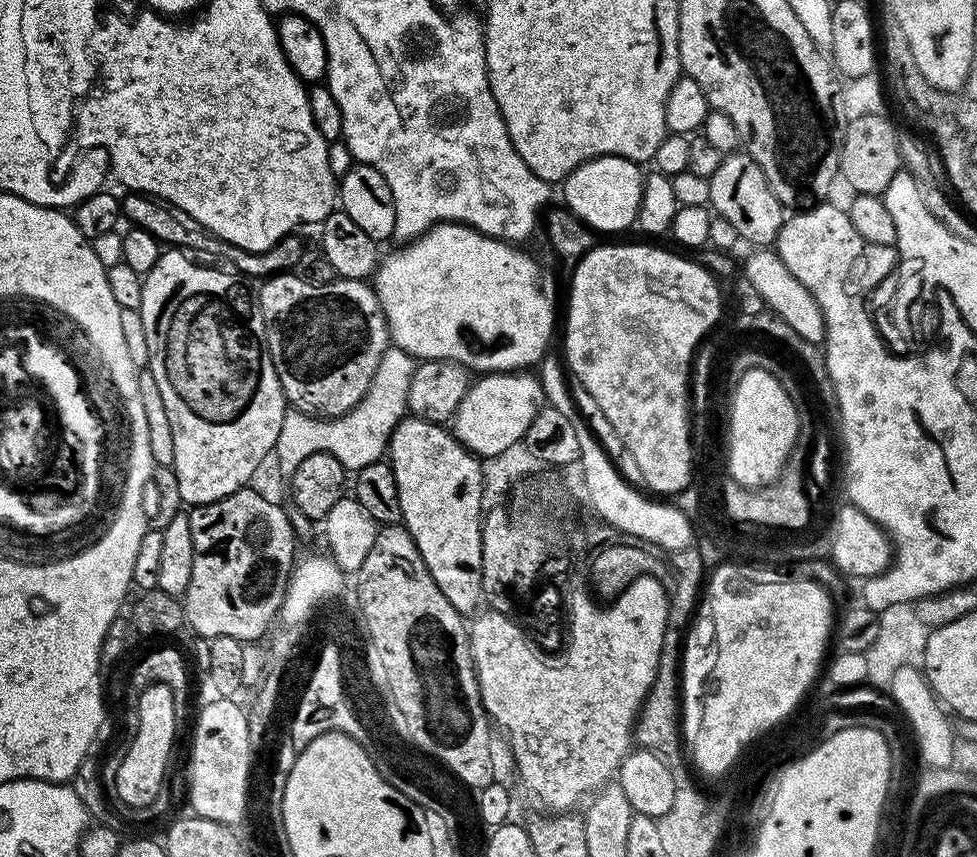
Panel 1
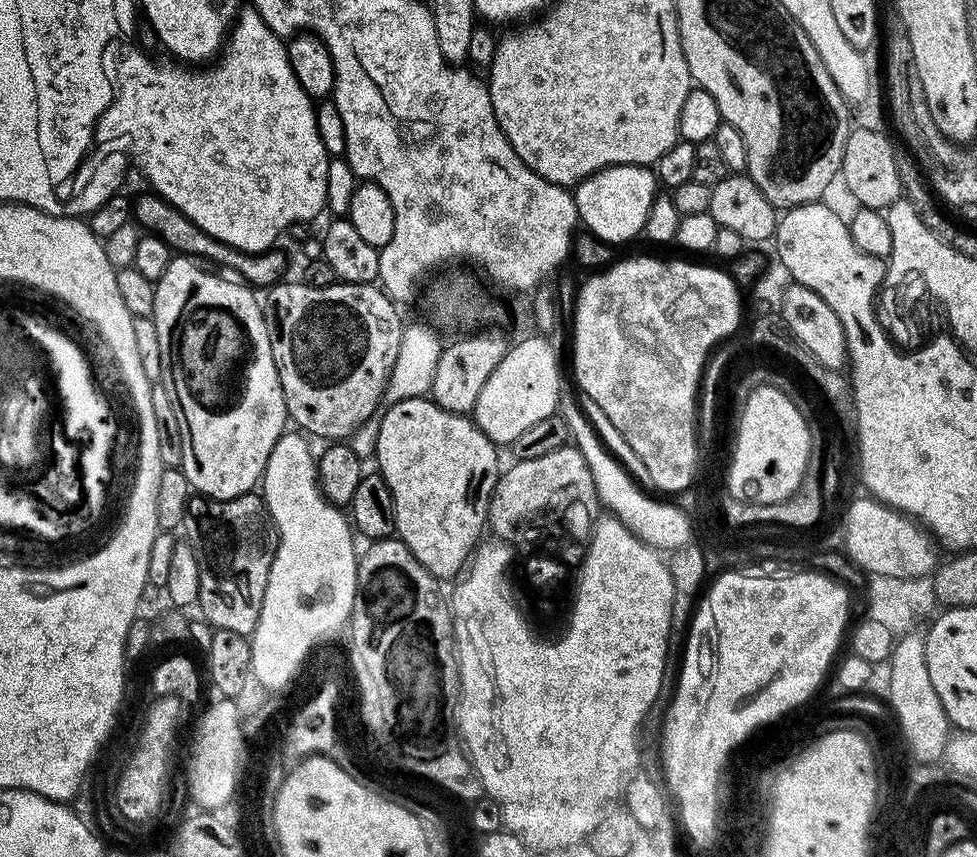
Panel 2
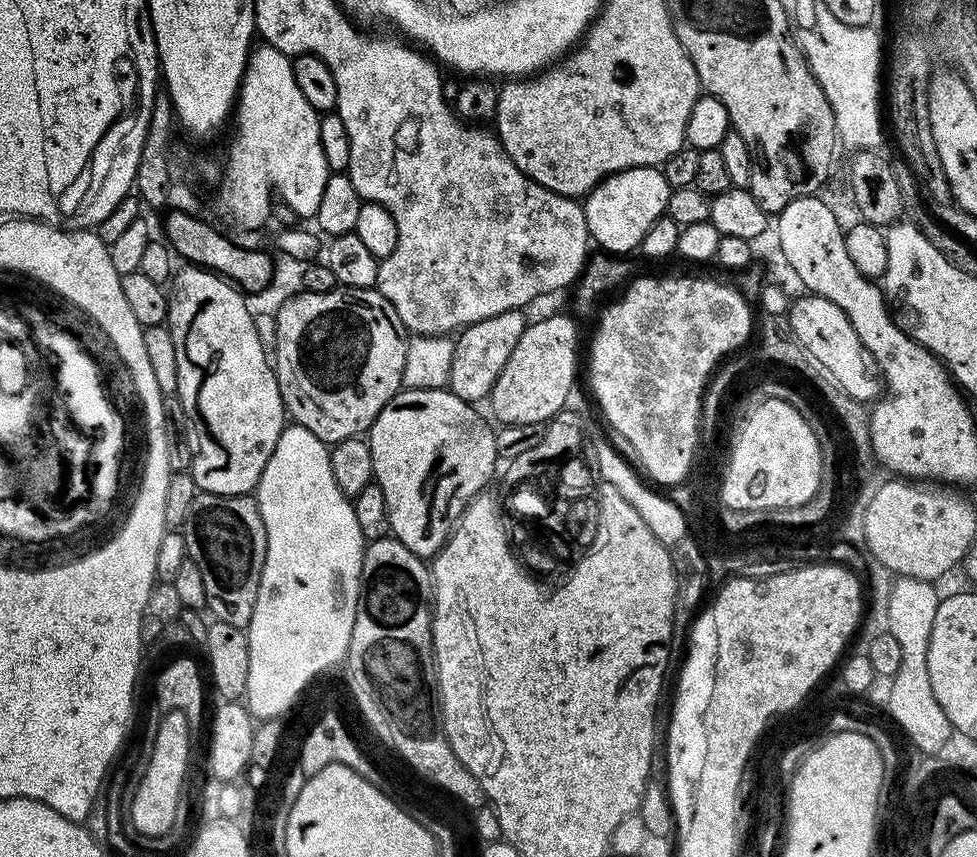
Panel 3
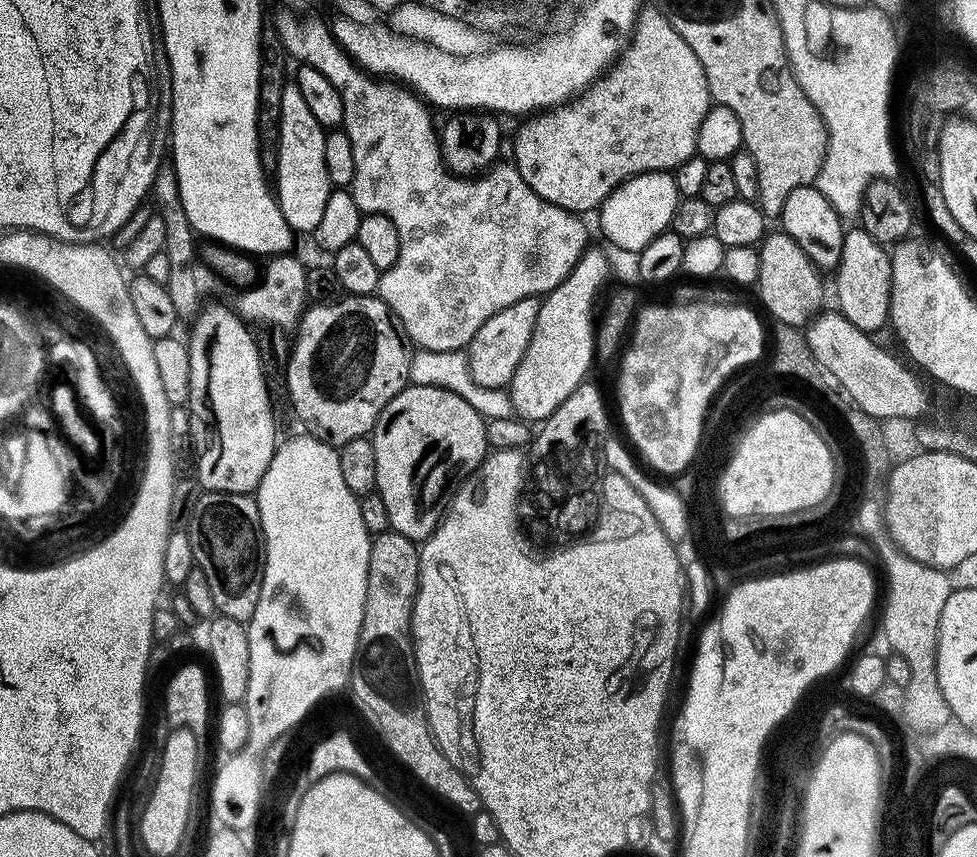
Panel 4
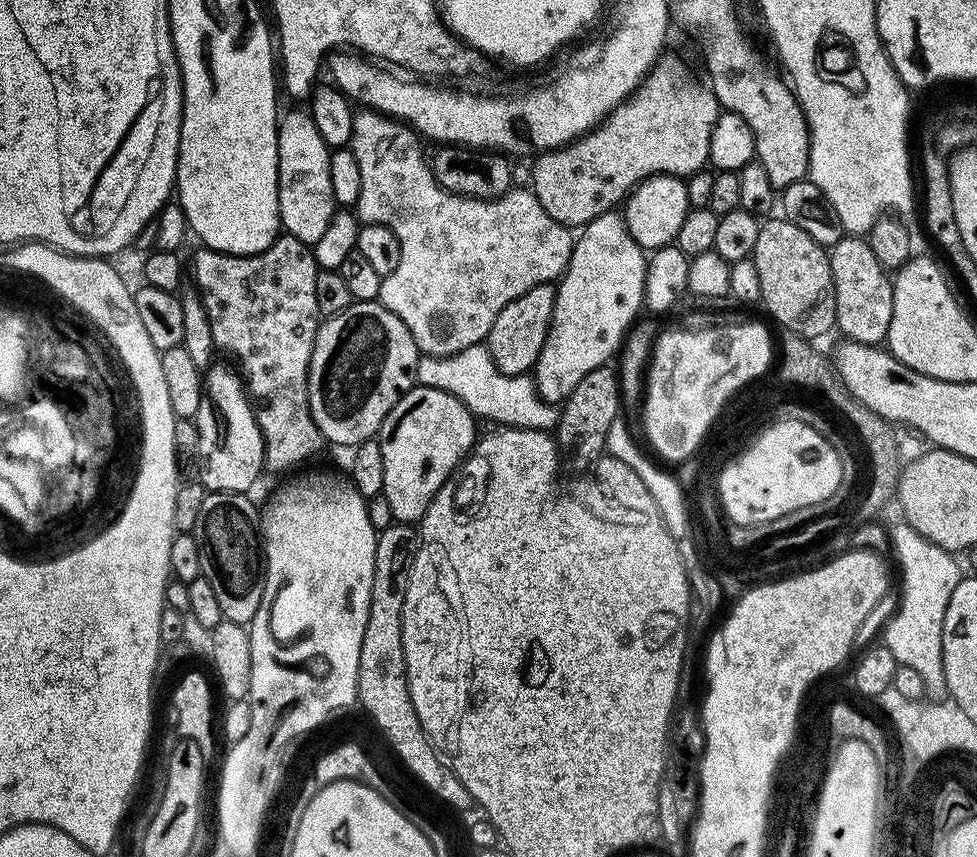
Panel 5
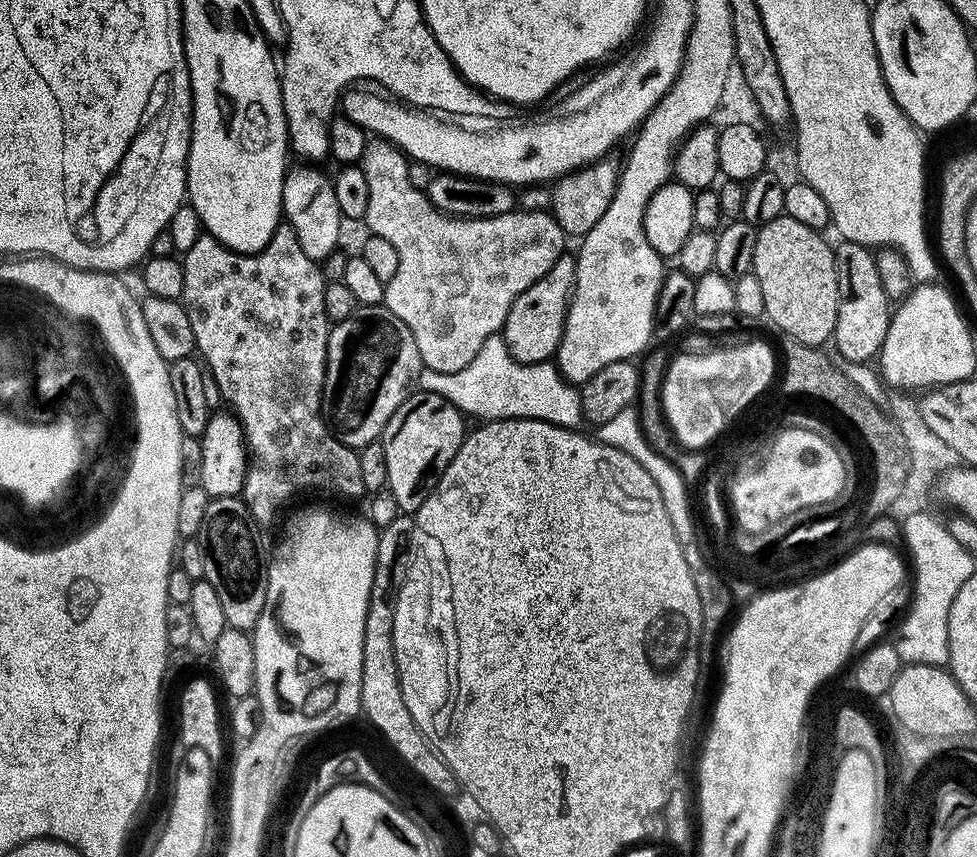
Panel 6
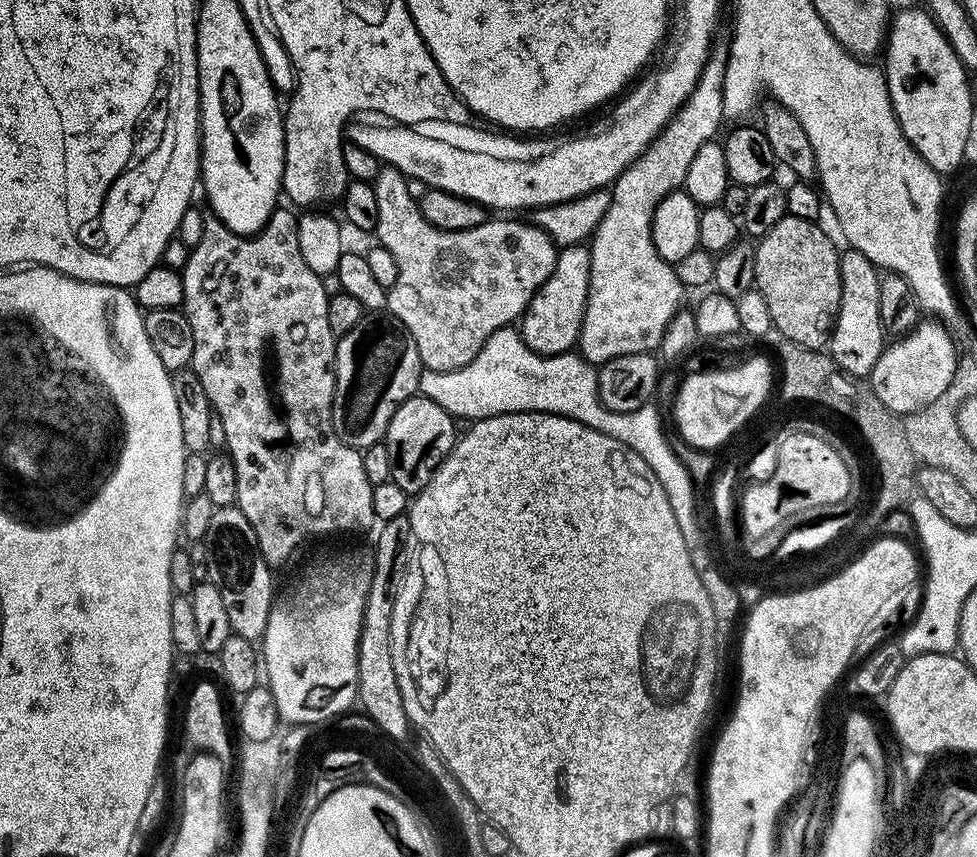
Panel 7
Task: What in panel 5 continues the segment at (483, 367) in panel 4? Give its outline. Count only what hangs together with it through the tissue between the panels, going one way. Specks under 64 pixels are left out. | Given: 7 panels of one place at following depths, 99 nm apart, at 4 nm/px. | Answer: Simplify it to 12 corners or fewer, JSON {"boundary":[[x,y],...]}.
{"boundary":[[555,283],[502,306],[486,343],[502,374],[535,369]]}

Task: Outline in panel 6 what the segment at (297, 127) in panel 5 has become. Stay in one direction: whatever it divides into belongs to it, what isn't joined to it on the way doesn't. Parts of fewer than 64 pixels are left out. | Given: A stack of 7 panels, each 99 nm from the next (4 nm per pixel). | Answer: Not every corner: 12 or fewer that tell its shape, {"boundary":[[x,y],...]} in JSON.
{"boundary":[[316,166],[287,169],[282,216],[306,258],[341,247],[338,198]]}

